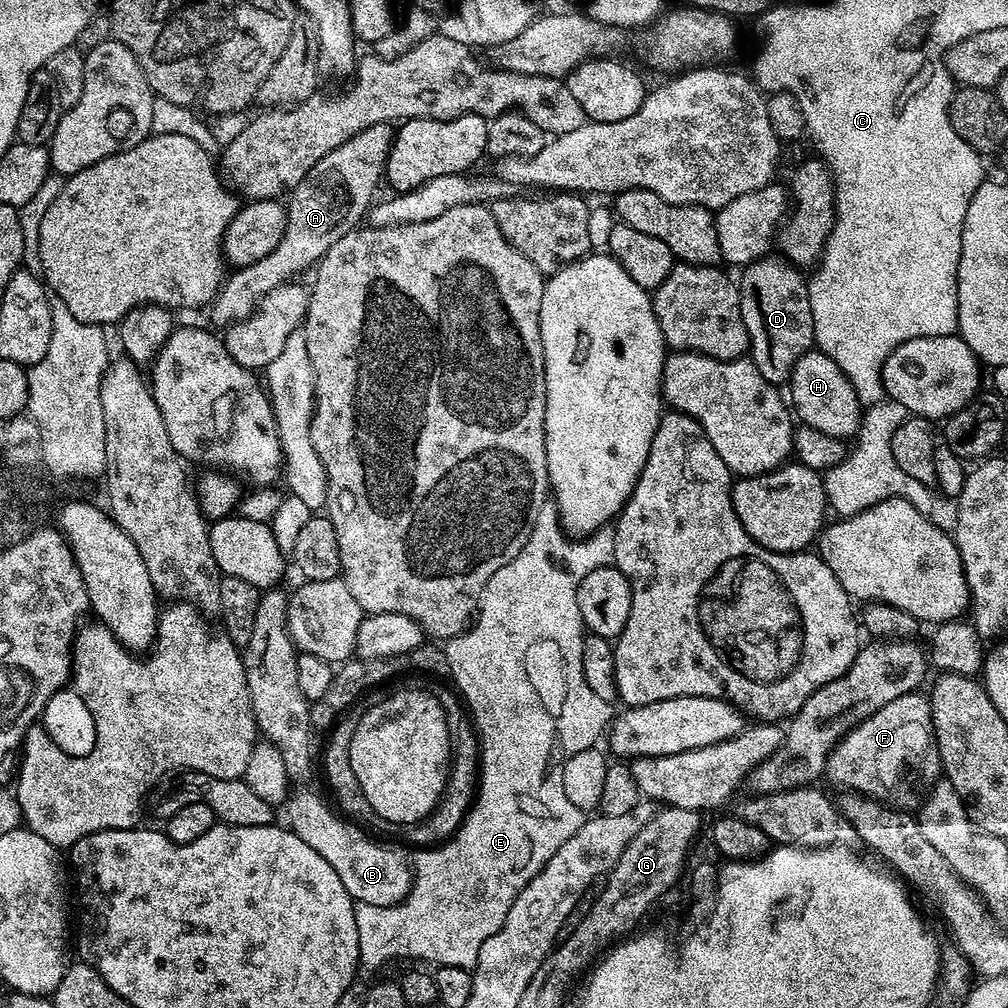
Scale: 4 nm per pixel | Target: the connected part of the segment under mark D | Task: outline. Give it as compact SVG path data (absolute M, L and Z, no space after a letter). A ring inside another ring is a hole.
M765 255L747 265L738 277L742 321L749 334L748 352L752 365L777 386L787 385L802 354L813 351L814 314L810 310L810 294L805 273L779 255Z

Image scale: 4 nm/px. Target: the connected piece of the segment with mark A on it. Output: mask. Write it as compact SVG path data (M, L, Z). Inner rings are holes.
M391 123L375 124L354 134L354 138L342 142L342 146L330 150L330 154L326 154L326 158L322 158L322 162L314 162L314 166L304 175L302 182L298 182L298 186L291 189L290 195L287 197L288 225L284 231L282 242L278 242L275 250L266 254L266 258L262 258L257 264L237 268L225 279L224 283L220 285L220 291L216 293L216 299L210 305L214 323L231 326L237 320L244 320L251 312L256 311L256 305L267 296L270 290L274 290L279 284L289 283L293 278L299 277L296 276L299 272L306 271L308 267L309 271L313 266L319 264L320 259L326 254L326 250L330 250L330 246L334 246L334 242L338 242L338 238L342 238L342 234L352 231L367 217L374 203L372 195L375 194L376 187L382 184L384 167L390 154L393 135L394 128Z

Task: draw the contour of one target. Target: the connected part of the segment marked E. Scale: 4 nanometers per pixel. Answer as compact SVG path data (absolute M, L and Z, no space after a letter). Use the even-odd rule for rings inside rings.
M547 502L538 511L529 540L521 552L500 570L495 570L493 577L486 582L474 623L447 641L450 680L470 713L478 737L478 791L455 836L439 846L417 851L420 853L411 861L412 889L402 903L394 906L356 904L360 968L363 971L372 972L395 956L429 960L432 966L445 964L475 969L482 942L506 922L514 898L543 870L546 862L550 862L554 850L558 850L558 846L562 846L562 842L584 824L585 813L566 798L562 782L553 768L546 768L546 762L530 766L530 762L514 760L510 754L510 722L518 720L520 724L520 720L524 720L524 716L520 716L524 714L524 708L534 706L538 710L538 706L544 704L548 716L546 722L556 722L558 734L572 738L572 746L579 751L593 747L596 739L607 733L614 711L588 685L588 676L584 673L586 629L578 610L578 586L590 570L609 567L613 561L614 531L611 527L589 532L583 538L573 538L564 531L555 503Z

